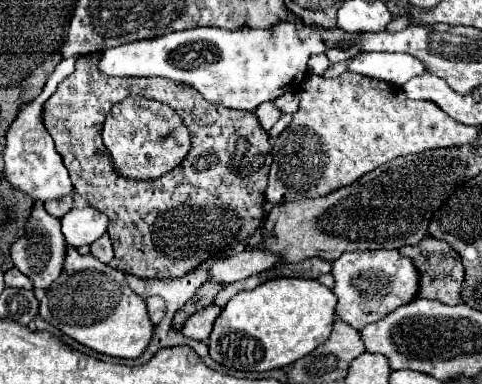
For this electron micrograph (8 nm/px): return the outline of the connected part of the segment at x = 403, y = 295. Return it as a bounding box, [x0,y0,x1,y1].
[331,249,419,331]

